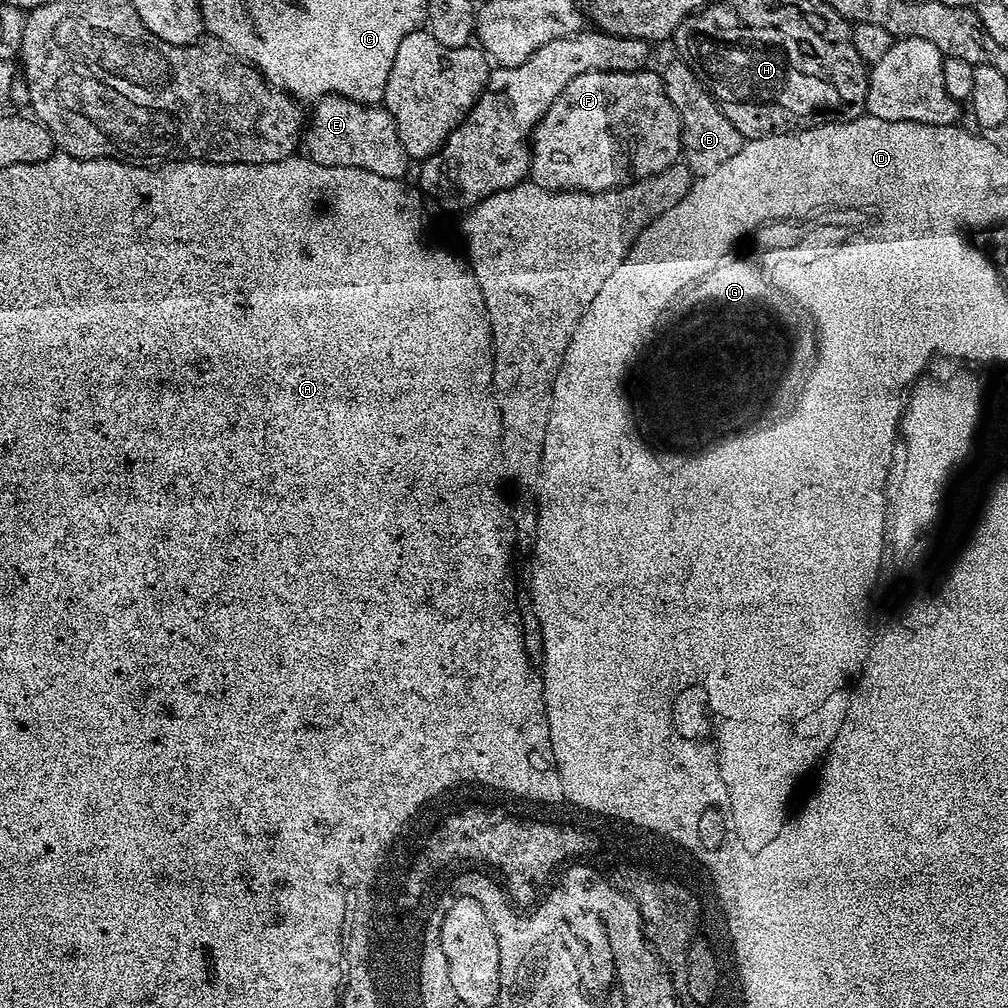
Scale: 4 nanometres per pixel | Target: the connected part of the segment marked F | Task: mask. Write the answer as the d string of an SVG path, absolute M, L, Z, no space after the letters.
M652 71L578 74L578 78L574 78L570 82L570 86L566 86L566 90L562 90L562 94L558 94L558 98L554 98L554 106L550 106L550 110L546 110L546 114L536 123L536 128L532 132L530 141L532 149L531 183L542 186L547 192L609 192L615 188L624 188L628 184L636 184L639 180L649 180L651 176L659 176L661 172L677 163L682 156L678 110L674 110L670 98L666 98L663 75L659 71Z

